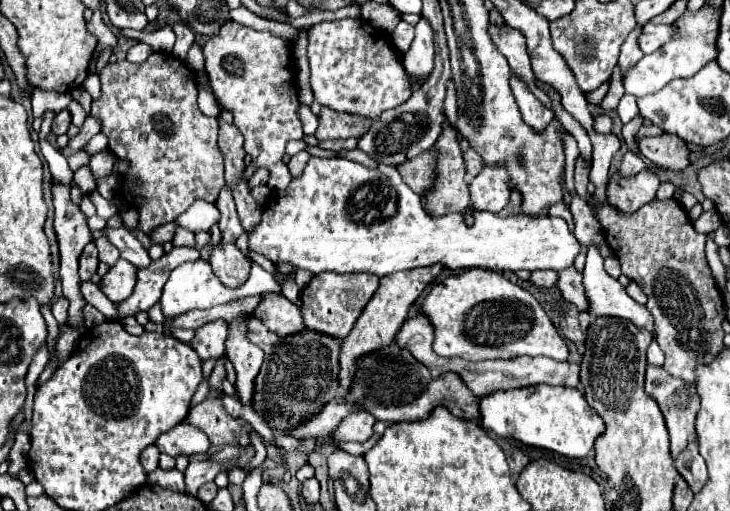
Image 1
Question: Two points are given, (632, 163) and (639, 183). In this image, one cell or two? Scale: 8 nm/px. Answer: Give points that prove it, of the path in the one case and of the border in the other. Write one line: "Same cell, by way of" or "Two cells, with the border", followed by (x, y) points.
Two cells, with the border (618, 171), (621, 174), (621, 177), (632, 177), (634, 174), (640, 173), (642, 170), (647, 169)

